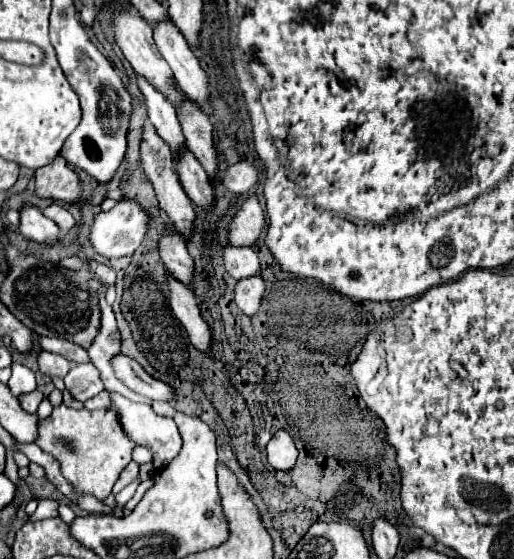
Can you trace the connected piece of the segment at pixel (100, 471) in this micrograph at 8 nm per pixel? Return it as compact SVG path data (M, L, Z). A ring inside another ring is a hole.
M65 405L53 409L51 417L41 421L41 435L37 445L59 461L61 473L73 487L75 495L93 495L99 501L105 501L111 495L111 489L117 483L121 471L131 461L131 451L135 447L135 443L129 441L129 437L123 433L113 409L89 411L69 409ZM61 437L67 437L75 447L61 447L57 443Z

